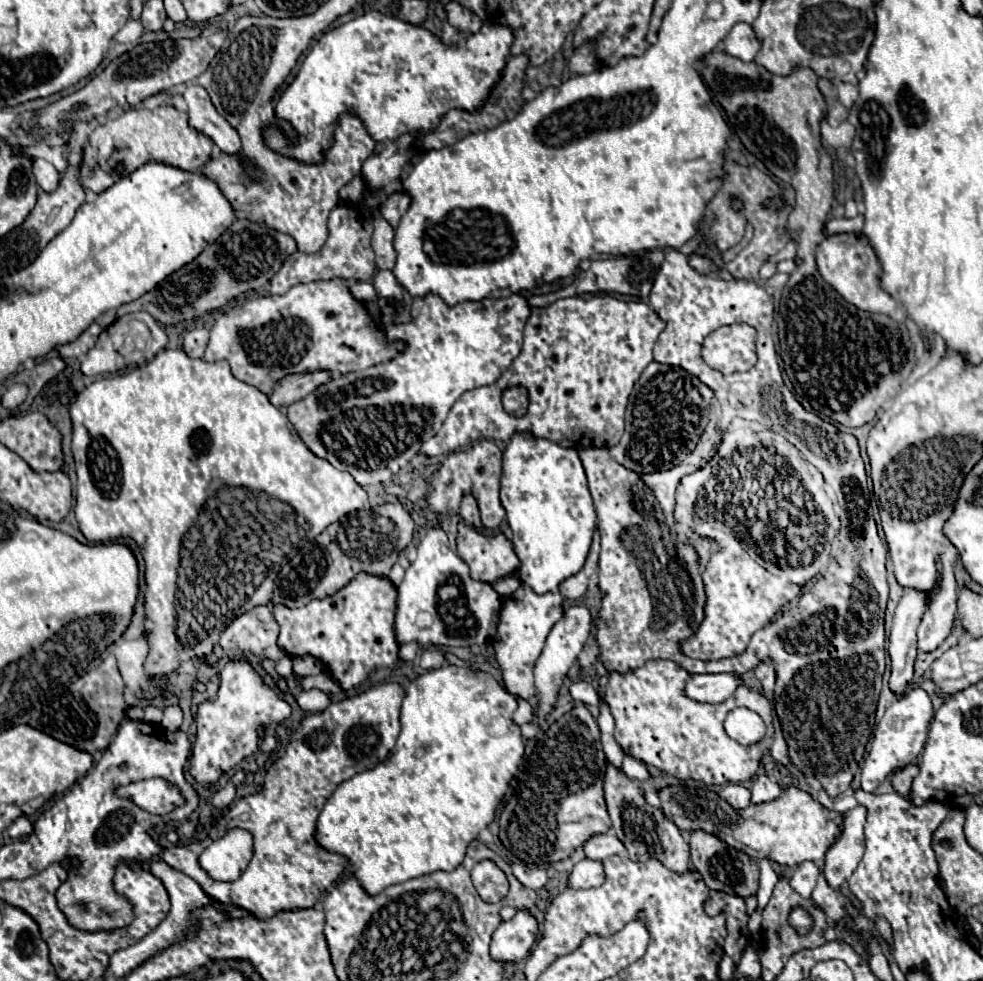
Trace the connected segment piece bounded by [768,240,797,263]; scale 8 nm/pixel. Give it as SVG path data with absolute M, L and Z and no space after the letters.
M791 240L787 243L786 247L781 250L777 255L770 257L768 260L773 263L778 263L783 260L792 259L796 256L797 244Z

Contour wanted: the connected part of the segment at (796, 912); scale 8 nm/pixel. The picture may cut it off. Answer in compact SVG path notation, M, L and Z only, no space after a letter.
M797 905L797 907L793 907L791 913L789 913L789 925L791 925L801 937L805 937L805 935L809 935L811 929L813 929L813 917L811 917L811 913L809 913L805 907Z

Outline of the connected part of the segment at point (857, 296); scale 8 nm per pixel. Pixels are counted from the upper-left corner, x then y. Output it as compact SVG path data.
M841 233L841 235L829 235L819 243L817 247L817 269L823 275L823 279L847 301L851 301L857 309L871 311L871 313L893 313L899 305L897 301L879 289L877 277L881 273L879 261L875 257L875 251L871 249L869 241L861 233Z

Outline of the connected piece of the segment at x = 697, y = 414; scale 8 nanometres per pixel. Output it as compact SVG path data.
M649 363L633 387L625 413L625 433L619 445L611 447L611 457L637 475L673 469L673 457L691 453L709 423L713 391L697 377L671 365Z

